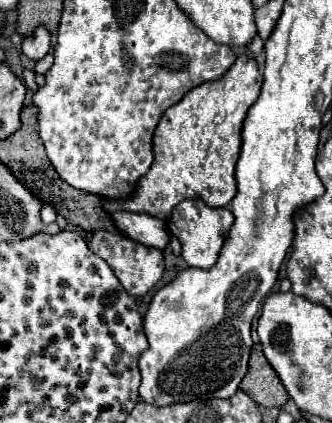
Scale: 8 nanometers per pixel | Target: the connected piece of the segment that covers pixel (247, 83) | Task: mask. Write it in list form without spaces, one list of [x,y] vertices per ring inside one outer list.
[[[238,55],[234,65],[218,79],[206,81],[200,87],[194,87],[184,95],[180,103],[166,109],[162,115],[156,133],[154,133],[154,163],[150,171],[138,181],[136,191],[126,199],[102,199],[102,207],[108,213],[132,211],[148,213],[158,219],[168,219],[172,209],[184,199],[202,199],[210,207],[226,207],[236,195],[236,161],[240,155],[240,131],[250,105],[258,99],[262,87],[262,75],[256,61],[250,55]]]

